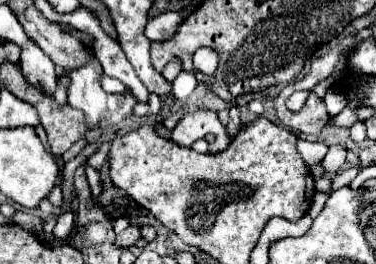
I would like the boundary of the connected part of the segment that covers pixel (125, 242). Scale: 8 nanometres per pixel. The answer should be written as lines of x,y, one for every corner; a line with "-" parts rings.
129,225
123,233
119,233
119,235
115,237
115,245
117,245
117,247
131,247
131,245
135,245
135,241
141,237
139,231
141,231
139,227

